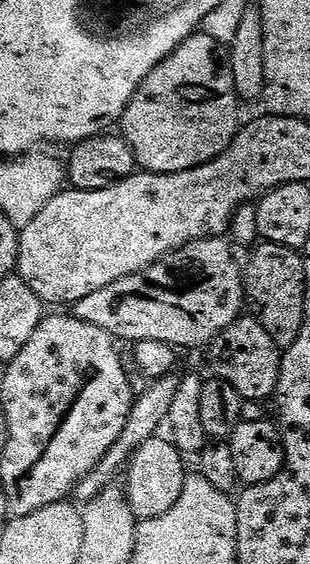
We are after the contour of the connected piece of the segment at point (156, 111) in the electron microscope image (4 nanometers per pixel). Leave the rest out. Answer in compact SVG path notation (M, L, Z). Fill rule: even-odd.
M195 33L187 37L165 61L154 67L147 79L138 86L138 92L122 114L120 134L132 149L135 164L143 172L151 175L180 173L184 169L204 165L228 149L240 130L238 107L240 108L240 100L223 44L205 33Z

